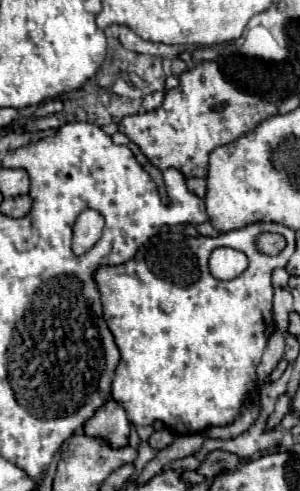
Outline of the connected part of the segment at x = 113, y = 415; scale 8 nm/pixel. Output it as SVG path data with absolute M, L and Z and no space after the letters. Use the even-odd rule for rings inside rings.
M114 398L106 400L92 418L84 424L84 432L88 436L102 436L106 438L112 448L124 448L128 446L128 434L130 434L130 422L126 418L126 410L120 402Z

